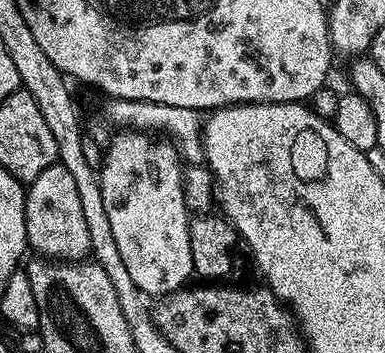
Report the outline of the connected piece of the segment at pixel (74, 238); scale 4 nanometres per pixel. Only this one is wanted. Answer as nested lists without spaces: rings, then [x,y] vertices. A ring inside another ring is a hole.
[[[58,163],[51,165],[37,179],[33,179],[26,186],[27,202],[25,203],[25,227],[27,228],[27,244],[32,250],[36,249],[38,256],[50,259],[56,263],[74,263],[84,260],[90,254],[89,231],[85,224],[85,215],[81,211],[81,198],[77,192],[77,182],[73,175],[65,171],[65,167]]]

